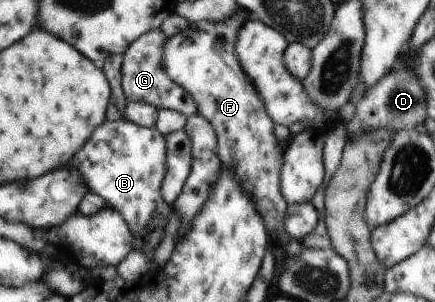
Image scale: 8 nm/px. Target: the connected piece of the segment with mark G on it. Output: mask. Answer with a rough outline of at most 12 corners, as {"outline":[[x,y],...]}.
{"outline":[[161,29],[122,55],[131,102],[189,117],[195,100],[162,68]]}

